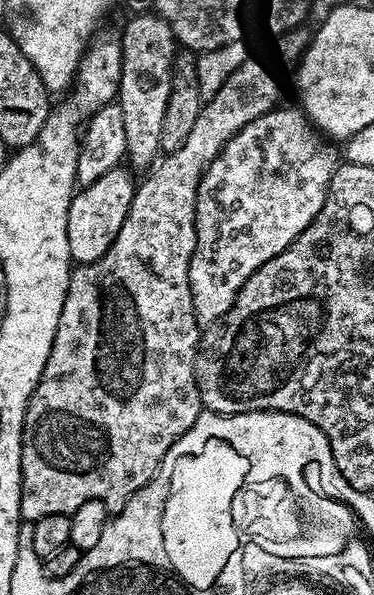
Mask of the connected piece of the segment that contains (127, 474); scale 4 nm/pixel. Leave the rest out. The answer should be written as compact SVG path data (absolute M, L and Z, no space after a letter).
M302 26L296 27L294 30L288 30L278 37L279 40L275 45L272 46L268 52L263 52L260 56L255 56L255 54L248 55L245 62L241 62L241 66L237 66L237 70L233 70L233 74L229 74L229 78L225 78L225 82L221 86L221 90L217 90L217 94L206 97L201 114L197 114L197 122L193 126L192 132L189 134L189 138L185 138L185 142L177 150L173 150L170 154L164 155L162 159L158 161L146 173L147 176L144 180L140 179L138 181L137 187L135 189L135 197L133 202L129 206L129 214L125 218L125 222L121 226L121 230L117 234L117 238L113 242L113 246L109 246L109 250L103 257L97 262L92 264L81 264L71 269L71 277L69 278L69 290L65 294L65 306L61 306L61 318L57 322L57 334L53 338L53 346L49 350L49 358L45 362L45 370L41 374L41 378L37 382L37 386L33 390L33 394L29 398L29 406L27 407L27 413L25 414L25 422L23 423L23 449L21 450L21 458L19 459L19 477L21 478L21 506L19 507L19 515L24 521L34 522L40 520L41 518L46 518L49 514L70 514L77 510L77 506L85 506L85 502L90 500L99 500L102 504L107 507L108 513L114 514L122 510L124 504L127 503L129 498L133 498L133 494L137 494L140 490L145 487L157 473L159 473L159 467L161 462L165 458L165 454L169 454L169 450L178 442L181 437L191 429L193 422L197 422L199 413L201 411L201 405L199 403L199 387L195 381L195 355L199 352L199 338L201 335L201 329L199 323L195 320L195 311L193 310L193 298L191 297L191 287L189 286L189 266L191 265L191 259L193 258L193 250L195 249L195 207L197 206L197 190L199 189L199 183L201 178L205 174L205 170L213 162L213 158L217 158L217 154L222 150L222 148L227 145L229 138L233 138L236 134L241 131L245 126L249 126L249 122L253 122L257 118L261 118L267 112L274 112L277 105L280 103L279 100L279 75L283 72L283 64L291 64L291 66L298 65L299 61L302 60L304 52L307 51L307 46L309 43L309 32L306 32Z

